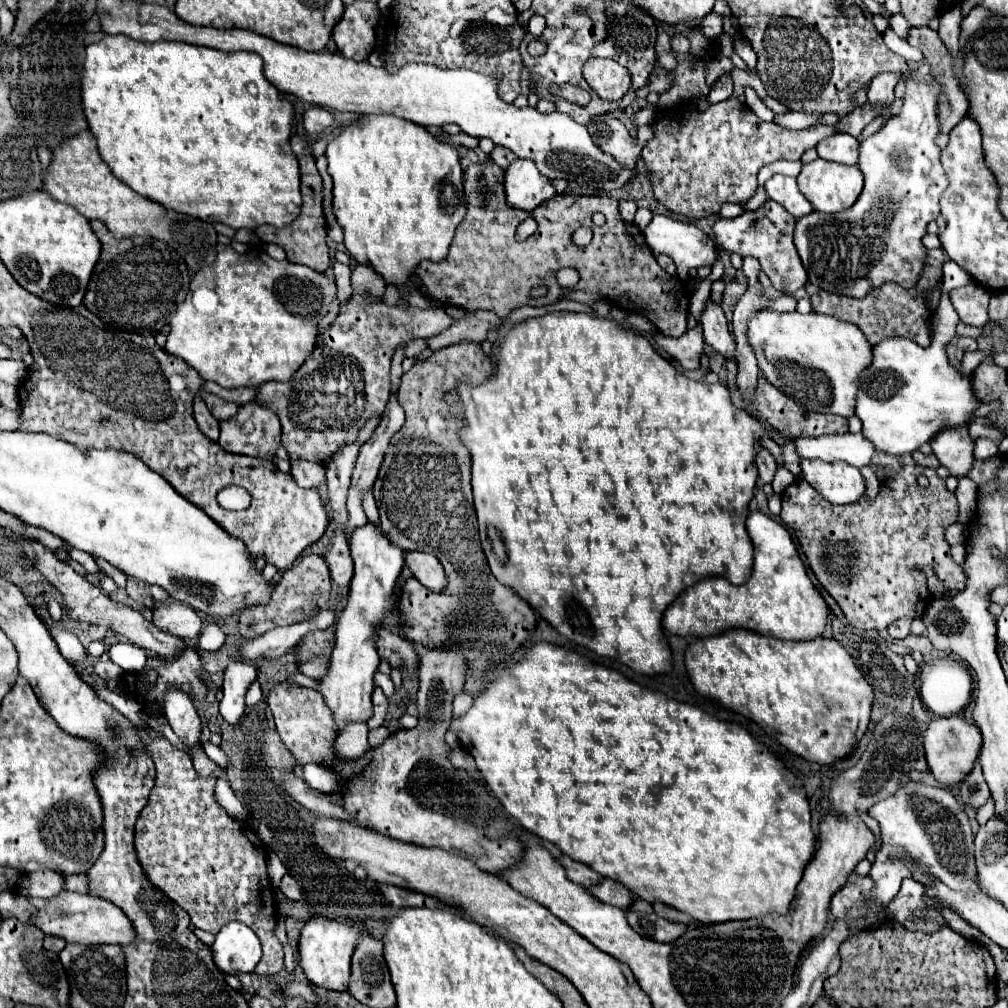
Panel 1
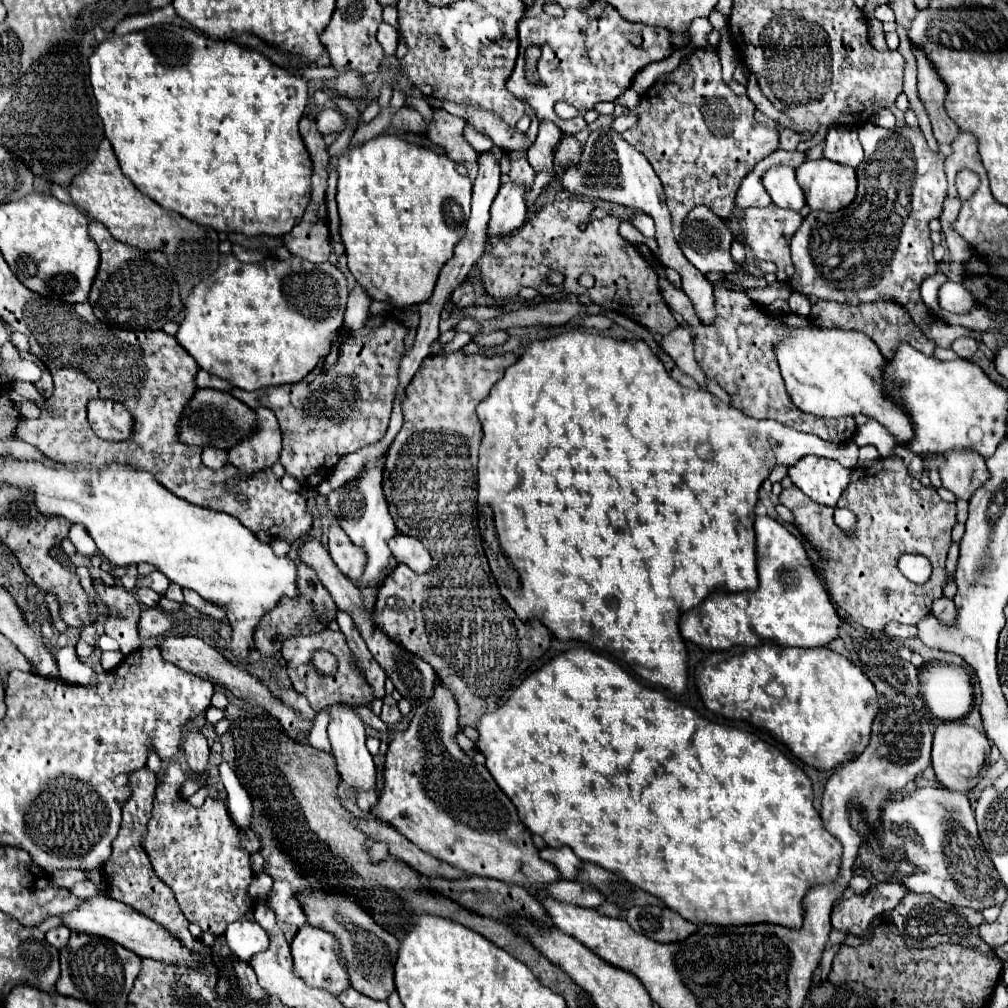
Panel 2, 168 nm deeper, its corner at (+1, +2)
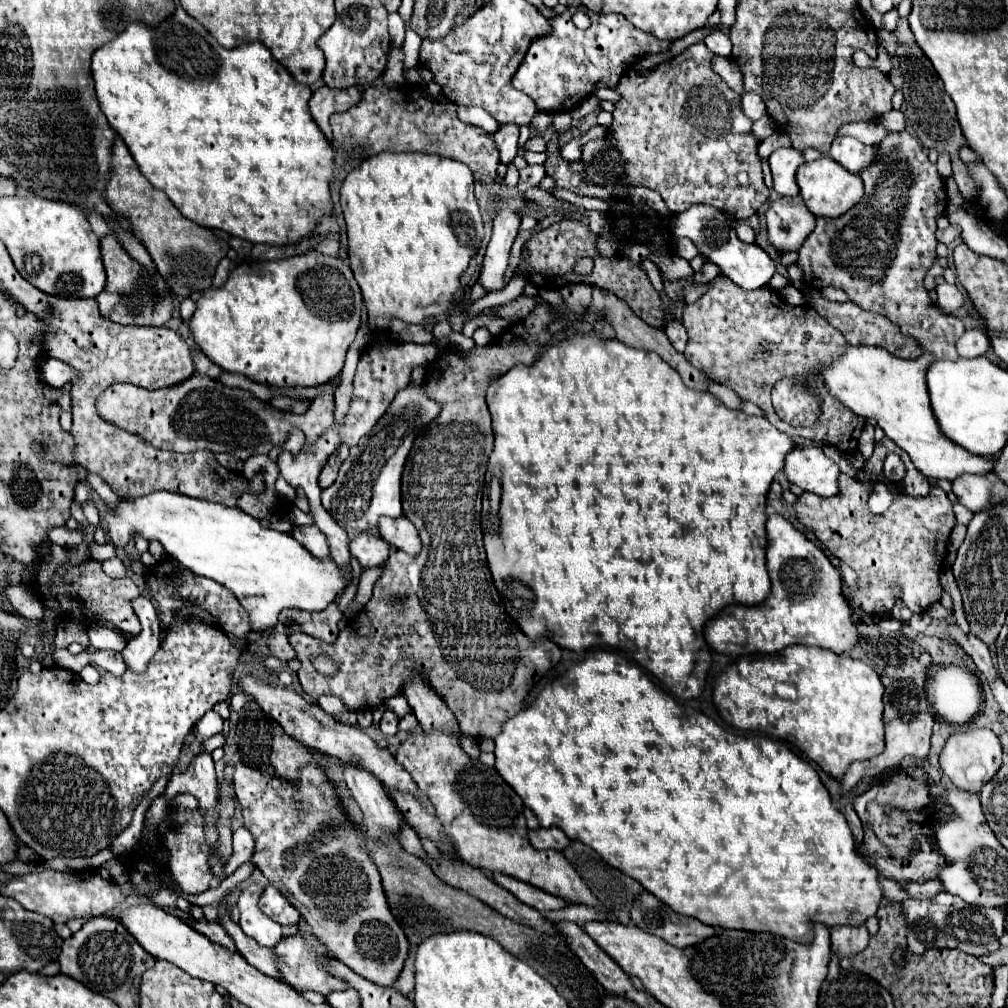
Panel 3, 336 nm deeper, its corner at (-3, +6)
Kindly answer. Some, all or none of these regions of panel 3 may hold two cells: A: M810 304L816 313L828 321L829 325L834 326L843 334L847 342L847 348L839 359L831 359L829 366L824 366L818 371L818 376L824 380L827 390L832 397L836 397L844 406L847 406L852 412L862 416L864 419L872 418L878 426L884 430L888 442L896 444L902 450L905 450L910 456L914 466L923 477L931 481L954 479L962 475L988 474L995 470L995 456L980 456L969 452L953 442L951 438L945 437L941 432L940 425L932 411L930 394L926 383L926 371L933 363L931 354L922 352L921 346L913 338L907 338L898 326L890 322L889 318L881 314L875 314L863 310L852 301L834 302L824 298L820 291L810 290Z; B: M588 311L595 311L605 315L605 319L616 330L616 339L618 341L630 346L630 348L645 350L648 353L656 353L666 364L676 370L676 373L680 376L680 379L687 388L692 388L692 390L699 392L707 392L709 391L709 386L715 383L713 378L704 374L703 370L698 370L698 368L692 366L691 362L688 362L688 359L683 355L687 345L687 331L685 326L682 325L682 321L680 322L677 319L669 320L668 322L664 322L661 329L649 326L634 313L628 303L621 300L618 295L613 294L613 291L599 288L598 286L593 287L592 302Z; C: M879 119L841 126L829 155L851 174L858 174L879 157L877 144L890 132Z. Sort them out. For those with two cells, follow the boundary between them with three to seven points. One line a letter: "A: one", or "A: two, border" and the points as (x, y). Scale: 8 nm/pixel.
A: two, border (847, 345), (878, 345), (889, 353), (904, 359), (913, 359), (922, 353)
B: two, border (662, 328), (670, 344), (682, 353)
C: two, border (837, 135), (849, 134), (864, 143), (876, 145)

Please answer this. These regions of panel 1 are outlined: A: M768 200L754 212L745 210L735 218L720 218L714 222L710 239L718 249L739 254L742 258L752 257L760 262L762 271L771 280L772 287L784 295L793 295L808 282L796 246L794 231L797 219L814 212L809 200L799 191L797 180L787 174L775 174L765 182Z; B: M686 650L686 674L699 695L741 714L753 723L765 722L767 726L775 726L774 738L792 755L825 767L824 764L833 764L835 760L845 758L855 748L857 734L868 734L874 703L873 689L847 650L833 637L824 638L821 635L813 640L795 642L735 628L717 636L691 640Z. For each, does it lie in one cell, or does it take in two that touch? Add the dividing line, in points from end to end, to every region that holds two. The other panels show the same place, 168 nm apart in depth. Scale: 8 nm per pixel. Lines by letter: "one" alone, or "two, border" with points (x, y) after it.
A: two, border (768, 199), (770, 198), (778, 202), (796, 219)
B: one

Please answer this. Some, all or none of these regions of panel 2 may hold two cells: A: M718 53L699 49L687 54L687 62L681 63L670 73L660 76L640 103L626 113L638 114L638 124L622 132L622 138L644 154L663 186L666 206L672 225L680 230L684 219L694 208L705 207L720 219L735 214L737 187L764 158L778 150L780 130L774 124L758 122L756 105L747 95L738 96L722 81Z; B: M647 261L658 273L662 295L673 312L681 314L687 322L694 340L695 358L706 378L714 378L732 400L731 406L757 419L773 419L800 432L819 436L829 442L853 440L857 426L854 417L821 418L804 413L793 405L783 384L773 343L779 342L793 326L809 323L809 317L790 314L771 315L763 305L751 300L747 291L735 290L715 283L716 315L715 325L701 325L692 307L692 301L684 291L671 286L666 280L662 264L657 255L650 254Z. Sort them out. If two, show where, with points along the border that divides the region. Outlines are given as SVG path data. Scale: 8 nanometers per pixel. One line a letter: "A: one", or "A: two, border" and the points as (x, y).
A: one
B: one

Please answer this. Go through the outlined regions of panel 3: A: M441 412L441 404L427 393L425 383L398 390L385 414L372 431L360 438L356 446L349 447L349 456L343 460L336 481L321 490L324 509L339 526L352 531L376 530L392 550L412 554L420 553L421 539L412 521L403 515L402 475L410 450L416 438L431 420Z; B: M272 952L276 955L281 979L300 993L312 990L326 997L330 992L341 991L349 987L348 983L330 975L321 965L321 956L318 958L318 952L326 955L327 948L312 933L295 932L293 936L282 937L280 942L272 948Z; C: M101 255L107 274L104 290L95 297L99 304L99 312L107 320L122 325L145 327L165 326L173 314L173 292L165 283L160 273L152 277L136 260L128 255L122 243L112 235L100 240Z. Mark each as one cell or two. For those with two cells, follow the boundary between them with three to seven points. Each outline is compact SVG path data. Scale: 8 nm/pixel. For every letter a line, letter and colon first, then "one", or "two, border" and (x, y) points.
A: two, border (402, 515), (397, 517), (383, 515), (377, 521), (376, 529)
B: one
C: one

